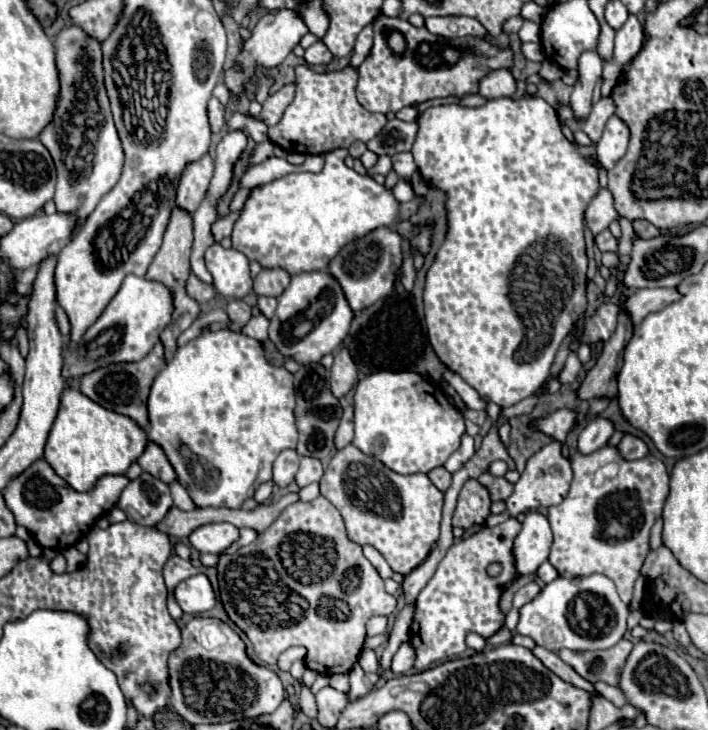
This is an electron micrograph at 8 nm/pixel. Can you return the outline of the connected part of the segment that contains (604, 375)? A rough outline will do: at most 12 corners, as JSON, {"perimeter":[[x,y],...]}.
{"perimeter":[[619,314],[615,334],[577,390],[581,400],[615,398],[617,370],[633,334]]}

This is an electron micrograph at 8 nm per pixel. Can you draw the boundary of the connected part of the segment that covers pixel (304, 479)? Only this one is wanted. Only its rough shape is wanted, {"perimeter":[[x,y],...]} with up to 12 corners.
{"perimeter":[[301,458],[295,482],[299,488],[321,480],[319,460]]}

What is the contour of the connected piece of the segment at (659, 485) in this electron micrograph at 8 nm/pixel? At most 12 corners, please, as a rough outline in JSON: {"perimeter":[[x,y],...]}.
{"perimeter":[[575,454],[547,514],[559,576],[629,606],[669,494],[653,456]]}

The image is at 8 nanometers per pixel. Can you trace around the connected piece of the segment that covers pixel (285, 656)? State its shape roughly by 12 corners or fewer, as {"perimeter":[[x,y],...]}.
{"perimeter":[[291,648],[281,654],[278,666],[289,672],[293,660],[304,658],[306,649]]}

